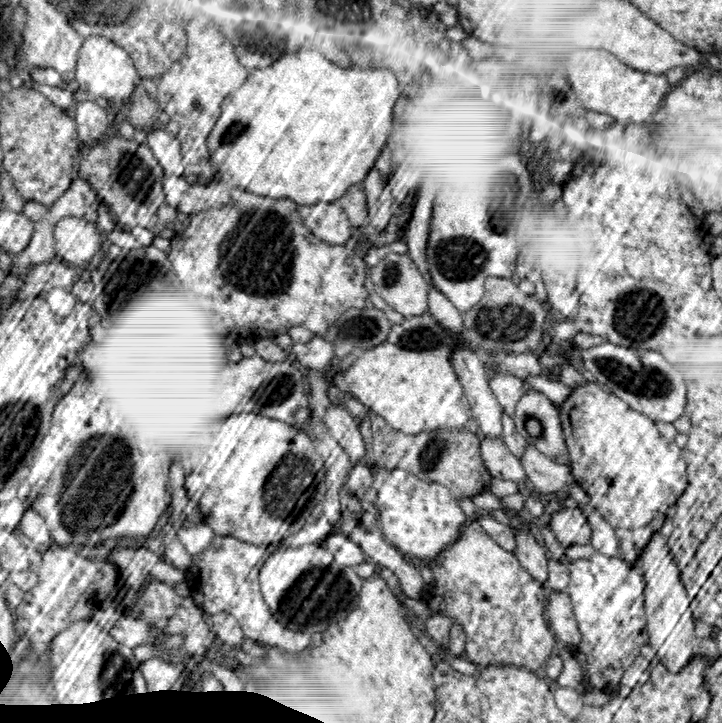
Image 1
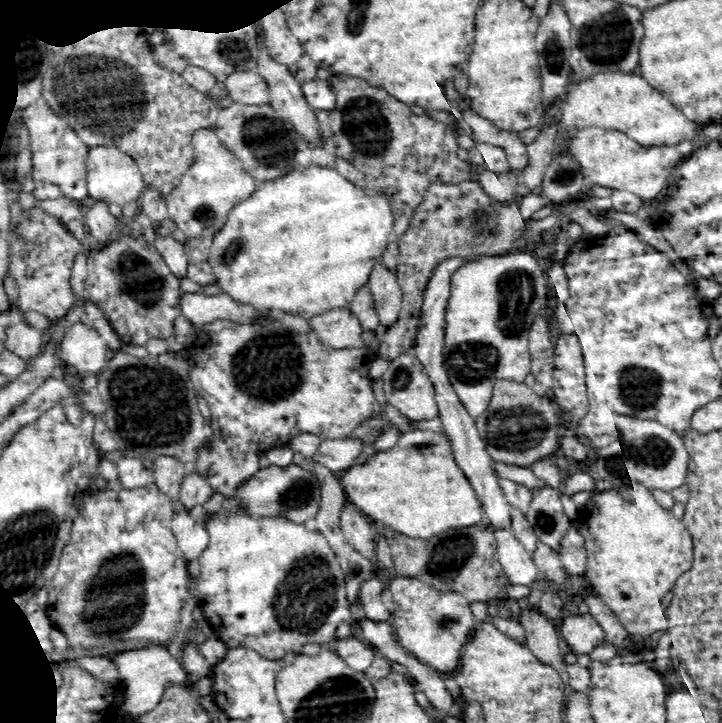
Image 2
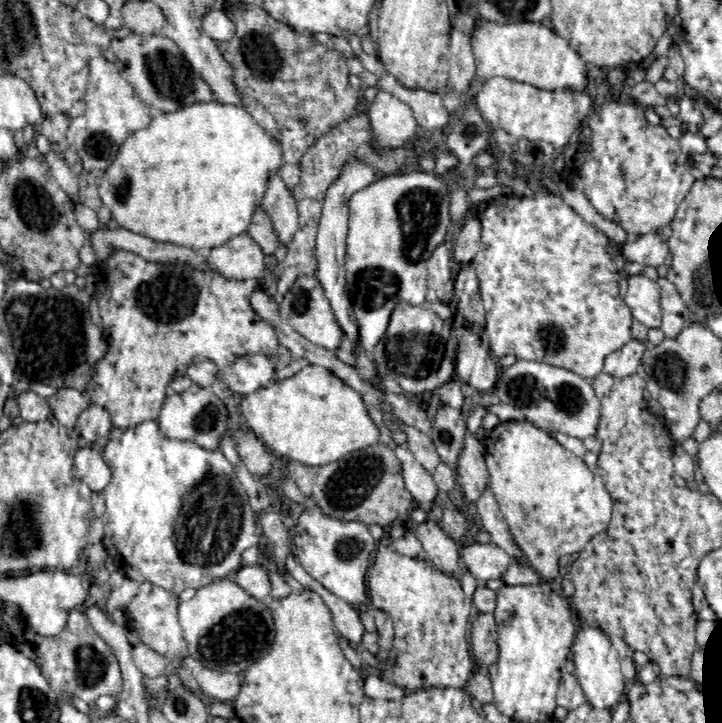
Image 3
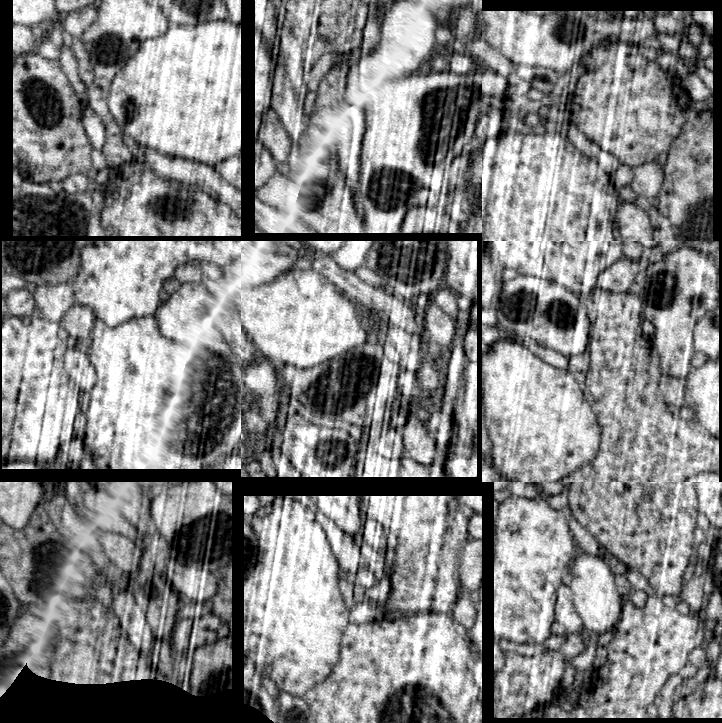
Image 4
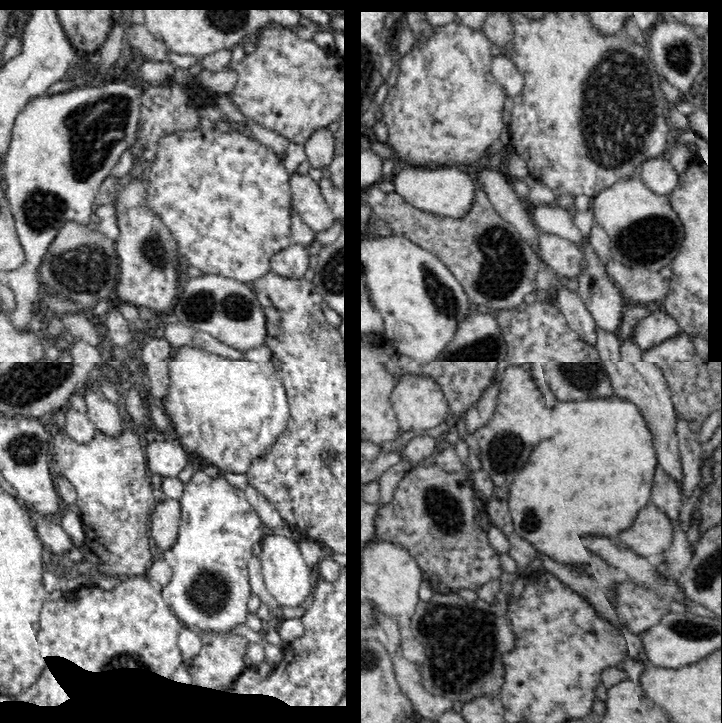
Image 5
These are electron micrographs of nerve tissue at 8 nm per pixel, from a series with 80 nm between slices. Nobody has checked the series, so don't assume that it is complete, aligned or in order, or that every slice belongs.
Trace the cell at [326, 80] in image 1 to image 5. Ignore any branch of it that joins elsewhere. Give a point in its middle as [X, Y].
[586, 469]

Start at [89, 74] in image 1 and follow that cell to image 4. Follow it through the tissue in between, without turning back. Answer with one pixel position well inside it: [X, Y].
[27, 0]

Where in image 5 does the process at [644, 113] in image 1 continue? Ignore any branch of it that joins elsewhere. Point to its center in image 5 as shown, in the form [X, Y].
[224, 20]

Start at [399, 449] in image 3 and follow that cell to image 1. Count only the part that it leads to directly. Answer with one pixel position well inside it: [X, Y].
[502, 465]

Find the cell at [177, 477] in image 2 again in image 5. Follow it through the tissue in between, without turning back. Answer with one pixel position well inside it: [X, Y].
[484, 715]

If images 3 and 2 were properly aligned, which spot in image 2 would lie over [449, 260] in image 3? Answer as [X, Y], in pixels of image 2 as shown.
[544, 332]

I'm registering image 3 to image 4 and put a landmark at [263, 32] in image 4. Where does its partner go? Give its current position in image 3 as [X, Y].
[242, 118]

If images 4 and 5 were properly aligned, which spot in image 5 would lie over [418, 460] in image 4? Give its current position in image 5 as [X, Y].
[118, 449]

